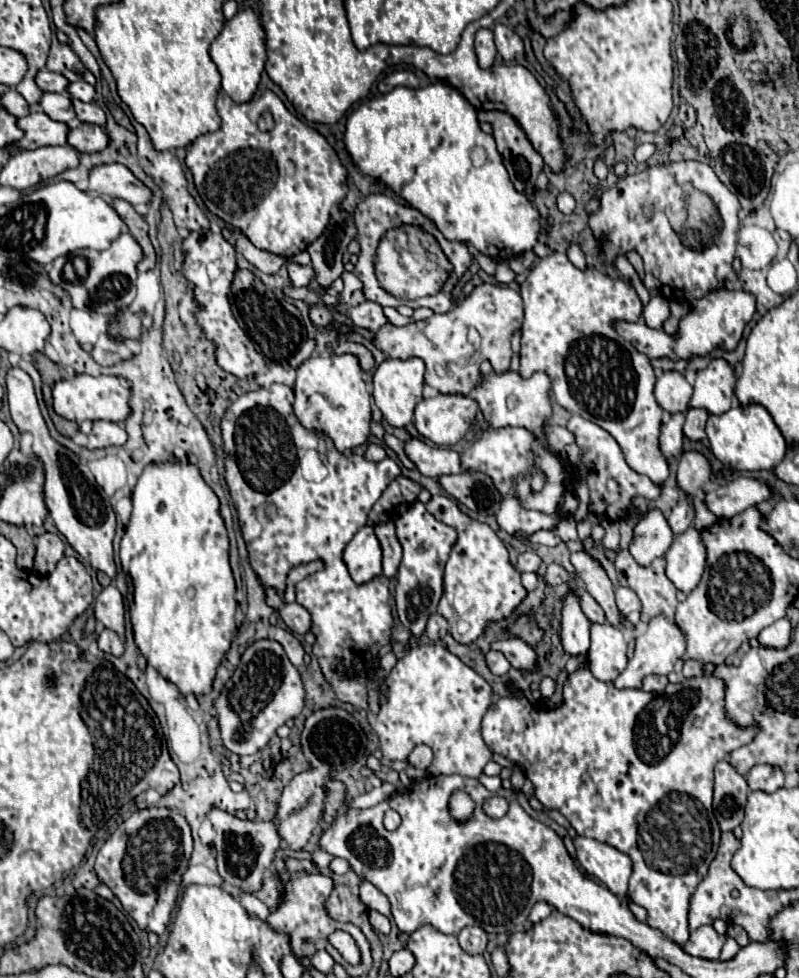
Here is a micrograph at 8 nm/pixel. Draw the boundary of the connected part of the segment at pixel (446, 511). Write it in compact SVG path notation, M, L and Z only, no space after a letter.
M444 495L432 497L426 507L438 521L452 525L458 531L458 541L452 547L444 571L444 595L440 599L438 613L448 621L452 637L458 643L468 645L482 635L488 621L508 617L526 597L526 589L520 583L520 573L508 559L504 543L488 525L464 515L456 503Z

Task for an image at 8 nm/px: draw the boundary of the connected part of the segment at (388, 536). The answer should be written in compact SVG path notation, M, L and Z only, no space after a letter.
M388 521L388 523L382 523L382 525L376 525L374 527L376 531L376 537L382 545L382 569L384 569L384 575L386 577L394 577L398 573L398 565L400 565L400 559L402 559L402 545L394 533L394 523Z

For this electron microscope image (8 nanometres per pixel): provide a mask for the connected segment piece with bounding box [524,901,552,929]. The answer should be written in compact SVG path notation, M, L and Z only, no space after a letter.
M538 901L538 905L534 905L534 907L532 907L532 913L530 913L530 917L528 917L528 921L526 921L524 929L528 929L528 927L532 927L534 923L538 923L538 921L546 919L546 917L550 915L550 911L552 911L552 907L550 907L550 905L546 905L546 901Z

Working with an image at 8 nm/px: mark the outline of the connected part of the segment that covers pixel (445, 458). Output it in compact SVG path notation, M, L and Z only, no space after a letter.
M410 439L404 443L406 457L416 465L416 469L426 477L440 477L450 473L460 473L460 455L454 449L432 447L422 439Z

